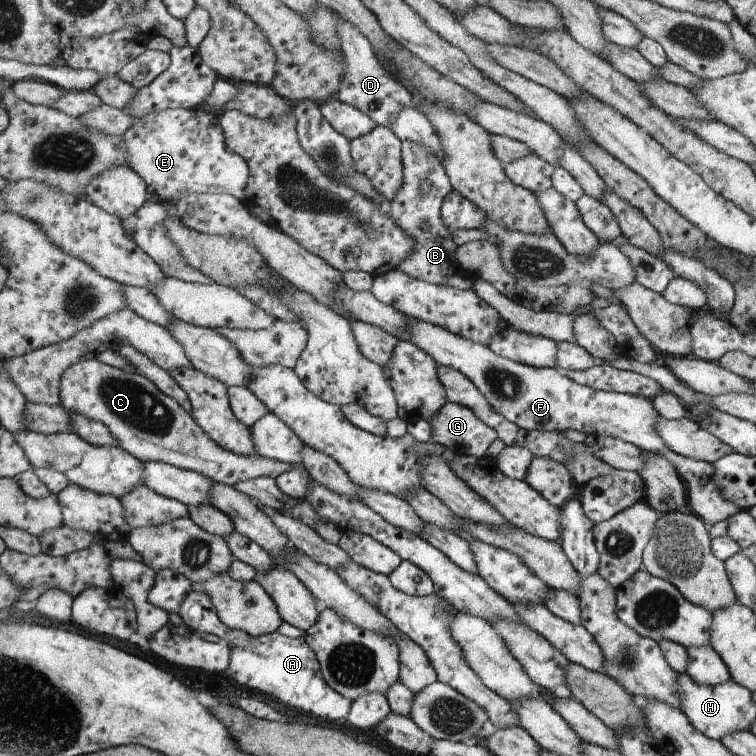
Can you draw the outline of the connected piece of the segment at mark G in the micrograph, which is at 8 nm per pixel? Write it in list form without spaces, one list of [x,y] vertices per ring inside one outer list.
[[[448,401],[429,422],[434,434],[432,442],[445,445],[457,455],[485,458],[498,437],[498,432],[471,407],[456,402]]]

